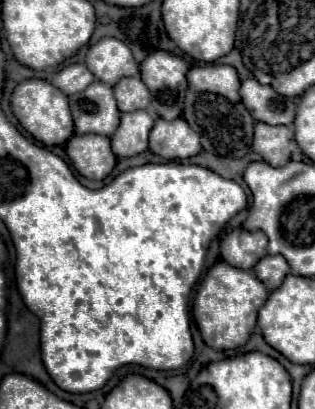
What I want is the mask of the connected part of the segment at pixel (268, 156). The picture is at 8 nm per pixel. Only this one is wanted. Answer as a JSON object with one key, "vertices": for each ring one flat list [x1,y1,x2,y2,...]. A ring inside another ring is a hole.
{"vertices":[[265,122,255,124,253,150,263,156,271,166,283,166,291,158,293,150,293,128,291,126,269,126]]}

